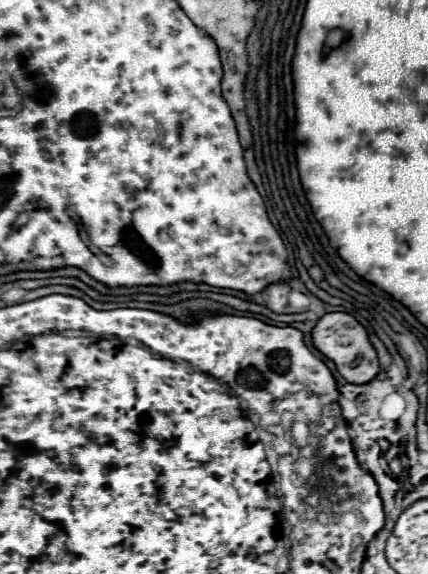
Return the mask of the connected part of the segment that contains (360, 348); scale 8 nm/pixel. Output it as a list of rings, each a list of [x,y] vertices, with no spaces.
[[[332,312],[325,314],[314,327],[311,333],[314,347],[328,359],[336,363],[338,373],[348,381],[348,383],[368,383],[372,381],[380,367],[378,367],[378,355],[376,349],[372,347],[366,329],[354,319],[354,317],[344,312]]]

